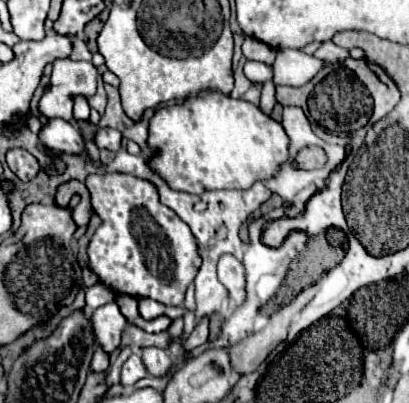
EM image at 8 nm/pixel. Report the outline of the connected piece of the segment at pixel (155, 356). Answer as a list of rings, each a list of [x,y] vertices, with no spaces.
[[[159,347],[143,349],[143,363],[153,377],[167,377],[169,375],[171,357],[167,355],[167,351],[163,351]]]

